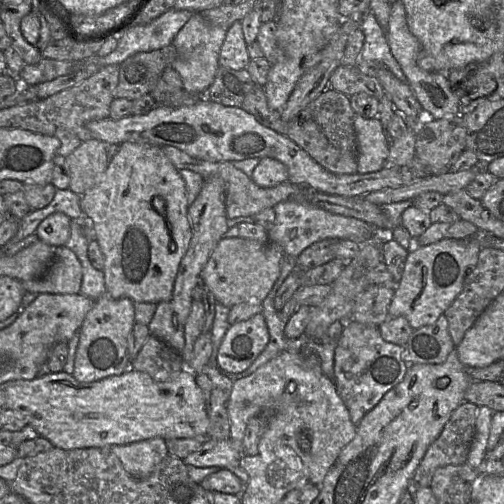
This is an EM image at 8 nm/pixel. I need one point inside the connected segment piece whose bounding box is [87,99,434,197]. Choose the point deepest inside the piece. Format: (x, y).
(207, 130)

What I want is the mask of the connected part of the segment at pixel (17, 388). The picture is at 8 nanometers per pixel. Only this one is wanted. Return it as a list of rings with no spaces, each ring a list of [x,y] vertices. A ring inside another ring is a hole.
[[[132,368],[127,369],[121,375],[110,376],[100,381],[88,383],[80,383],[71,374],[67,374],[64,371],[58,373],[50,372],[45,376],[37,376],[32,380],[10,381],[4,385],[4,390],[6,394],[6,408],[20,412],[26,418],[28,425],[31,425],[40,436],[48,439],[54,447],[66,450],[127,445],[155,437],[160,437],[165,440],[175,438],[207,438],[208,434],[209,418],[206,410],[205,397],[203,391],[196,382],[195,374],[188,368],[182,370],[164,382],[157,382],[147,373],[137,371]]]

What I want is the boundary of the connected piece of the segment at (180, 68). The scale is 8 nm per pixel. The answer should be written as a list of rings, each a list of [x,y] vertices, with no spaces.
[[[194,13],[189,21],[183,26],[174,38],[172,44],[177,50],[177,58],[172,64],[172,67],[180,74],[184,84],[184,90],[190,94],[206,94],[207,89],[213,83],[216,72],[220,67],[219,55],[222,44],[225,40],[228,29],[211,24],[204,19],[199,13]]]

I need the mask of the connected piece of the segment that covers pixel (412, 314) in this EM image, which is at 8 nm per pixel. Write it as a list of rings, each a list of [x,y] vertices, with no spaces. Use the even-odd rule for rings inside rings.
[[[411,238],[403,275],[389,305],[389,317],[406,318],[414,330],[435,323],[462,291],[480,249],[476,238],[443,239],[428,246],[419,246],[417,239]]]

